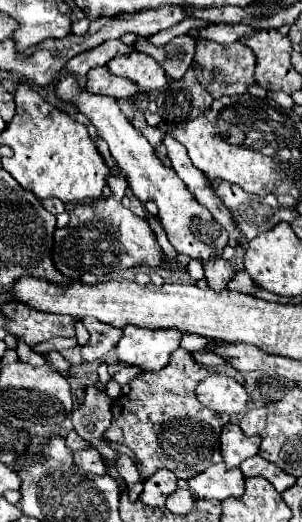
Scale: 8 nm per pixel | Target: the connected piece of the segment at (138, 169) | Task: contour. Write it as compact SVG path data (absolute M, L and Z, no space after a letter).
M72 74L62 76L56 82L54 94L60 100L64 100L66 104L72 104L80 114L84 114L94 124L98 136L102 136L108 142L112 158L122 166L122 170L126 170L126 178L128 178L130 190L142 202L146 202L146 200L156 202L156 206L160 210L158 212L160 222L162 222L162 226L164 226L164 230L168 234L168 240L174 246L174 250L178 254L186 254L192 260L202 262L204 278L208 282L208 288L212 288L214 292L224 290L226 284L236 274L236 270L230 266L230 262L222 258L222 250L228 244L228 232L222 230L222 226L218 226L218 222L214 220L210 210L206 206L202 206L194 198L194 194L178 178L178 174L172 168L166 168L162 164L162 160L156 156L156 152L150 146L150 142L122 114L122 110L118 108L118 102L114 98L110 98L110 96L96 96L96 94L90 94L88 90L80 88L76 76L72 76Z

